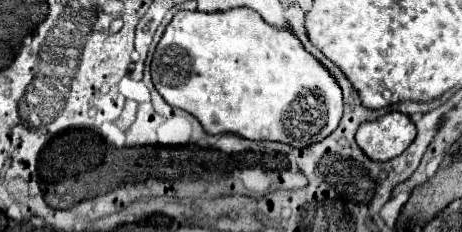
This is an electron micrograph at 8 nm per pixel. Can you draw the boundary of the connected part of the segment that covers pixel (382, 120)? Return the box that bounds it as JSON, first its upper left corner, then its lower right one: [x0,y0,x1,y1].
[356,112,416,162]

